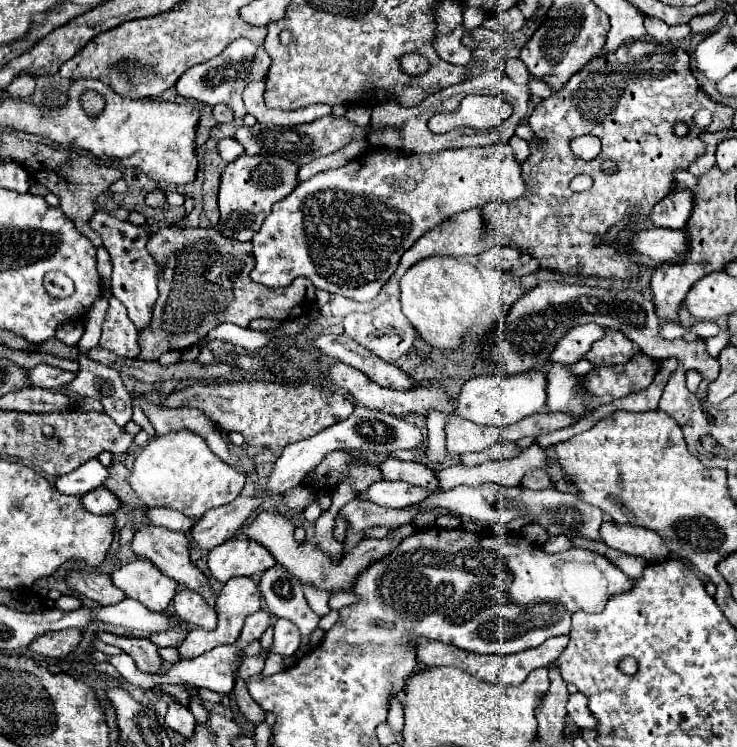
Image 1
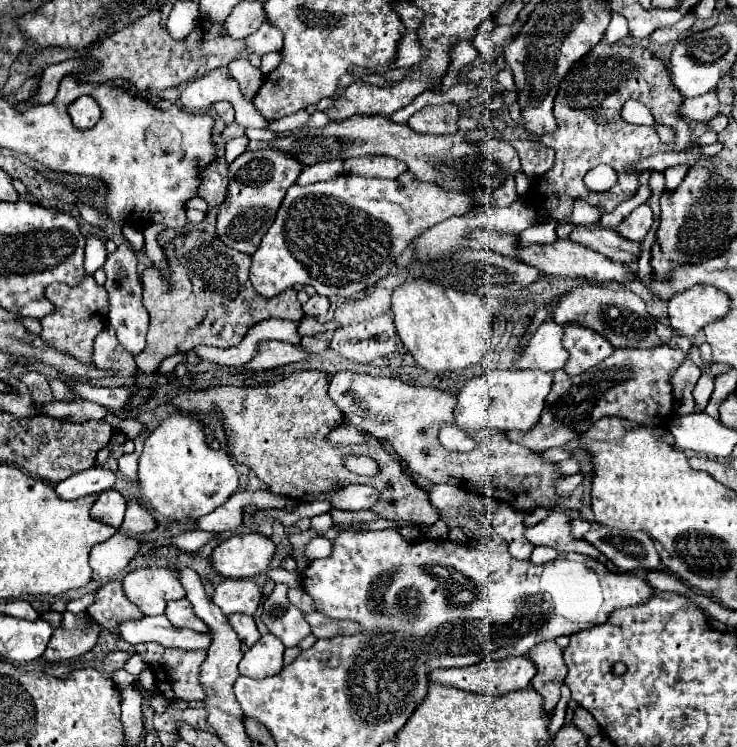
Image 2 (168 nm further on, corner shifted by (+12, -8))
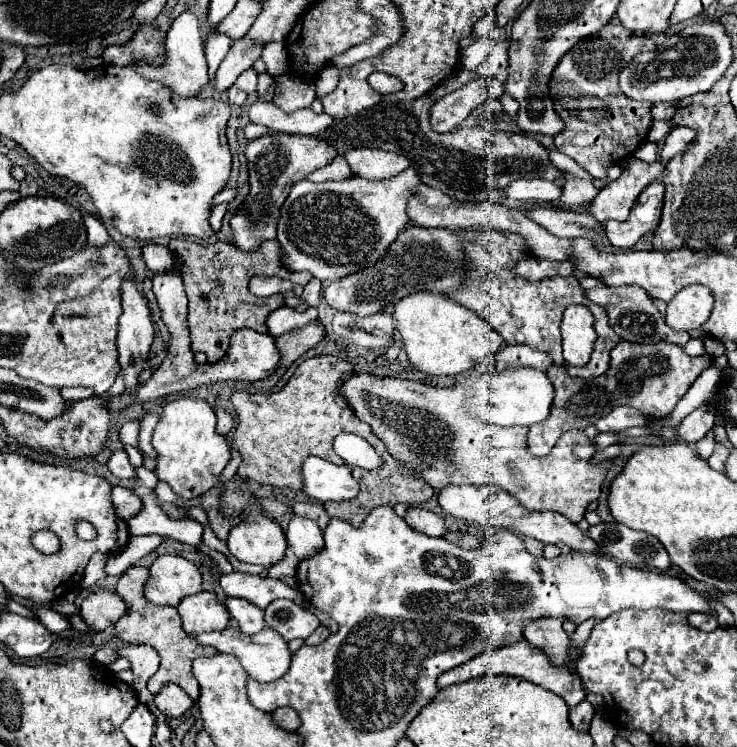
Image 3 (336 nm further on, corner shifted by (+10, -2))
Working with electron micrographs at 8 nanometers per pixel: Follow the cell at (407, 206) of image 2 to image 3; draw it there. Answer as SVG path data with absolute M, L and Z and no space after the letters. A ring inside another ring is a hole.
M414 168L388 180L352 176L322 184L296 182L280 208L278 220L278 242L286 252L284 266L290 272L306 270L318 280L338 280L374 264L386 254L398 232L410 224L406 200L414 194L418 182Z

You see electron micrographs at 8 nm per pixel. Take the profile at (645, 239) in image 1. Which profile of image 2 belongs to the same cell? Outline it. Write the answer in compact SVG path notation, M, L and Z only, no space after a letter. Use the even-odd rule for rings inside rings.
M580 226L570 234L572 242L584 244L612 262L620 262L624 266L632 266L636 258L642 252L642 244L628 242L622 234L616 234L612 228L592 228L592 226Z

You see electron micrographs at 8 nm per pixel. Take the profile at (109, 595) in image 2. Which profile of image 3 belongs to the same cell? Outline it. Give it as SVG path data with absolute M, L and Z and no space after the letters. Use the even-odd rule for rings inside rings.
M128 568L118 584L116 584L116 592L124 598L128 610L126 610L126 616L122 616L114 628L116 628L116 636L122 640L122 642L134 642L134 644L150 644L158 650L160 654L160 666L158 671L148 680L148 690L152 694L158 694L162 690L162 686L166 682L174 682L178 684L192 700L198 700L200 696L200 688L198 688L198 682L196 678L192 676L192 662L200 656L214 656L218 654L216 648L210 648L210 646L204 646L204 644L198 644L198 640L194 640L190 634L184 632L182 628L182 622L180 622L180 616L178 616L178 610L176 608L170 608L170 606L156 606L152 604L150 600L146 600L142 596L142 588L148 580L148 568Z

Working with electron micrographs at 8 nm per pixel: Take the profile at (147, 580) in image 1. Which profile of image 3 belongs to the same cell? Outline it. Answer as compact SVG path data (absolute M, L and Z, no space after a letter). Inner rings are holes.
M158 556L146 582L146 598L160 606L178 606L182 598L202 592L202 574L198 566L182 556Z

